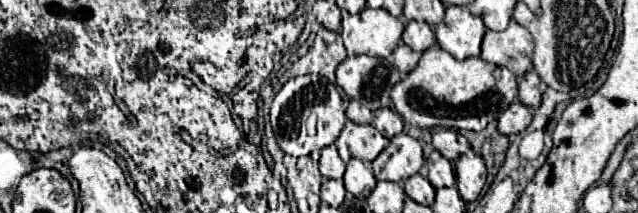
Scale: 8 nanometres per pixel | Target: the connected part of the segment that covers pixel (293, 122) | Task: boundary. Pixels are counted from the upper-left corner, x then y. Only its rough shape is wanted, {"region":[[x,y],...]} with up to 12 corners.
{"region":[[318,75],[288,79],[270,107],[292,157],[332,145],[346,123],[342,97]]}

